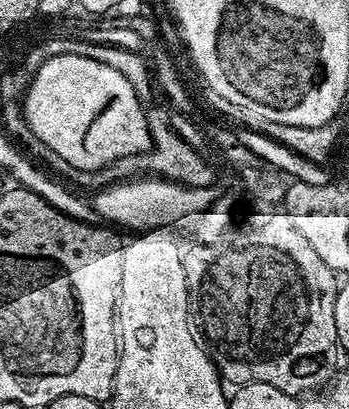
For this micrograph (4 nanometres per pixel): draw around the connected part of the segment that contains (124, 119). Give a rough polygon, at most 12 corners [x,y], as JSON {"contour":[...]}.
{"contour":[[48,56],[22,113],[80,170],[150,148],[105,59]]}

